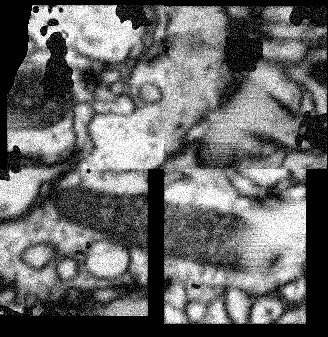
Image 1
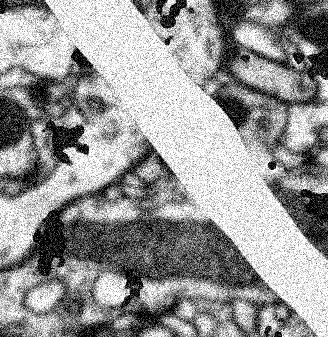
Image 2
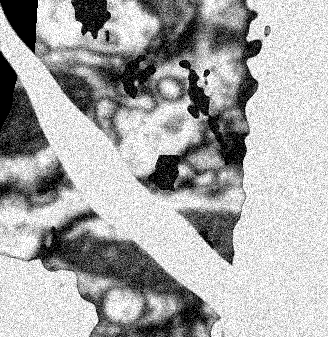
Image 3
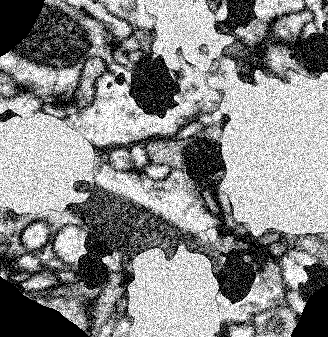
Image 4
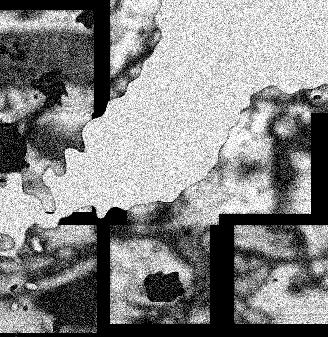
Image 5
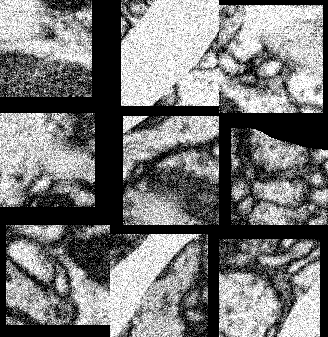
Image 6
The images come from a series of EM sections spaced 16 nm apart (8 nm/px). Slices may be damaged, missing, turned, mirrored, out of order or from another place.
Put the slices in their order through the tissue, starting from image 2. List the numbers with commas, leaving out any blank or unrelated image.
2, 6, 1, 5, 3, 4

